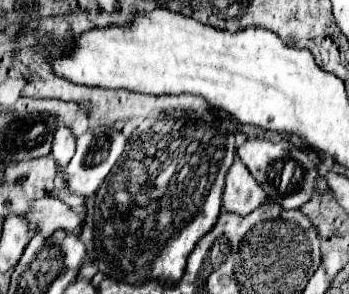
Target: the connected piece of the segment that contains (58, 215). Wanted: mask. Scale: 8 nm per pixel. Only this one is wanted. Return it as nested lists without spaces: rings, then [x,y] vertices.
[[[55,196],[33,202],[33,210],[25,214],[25,218],[27,222],[33,222],[45,236],[51,236],[55,230],[79,232],[83,224],[83,214],[73,212],[65,202]]]

